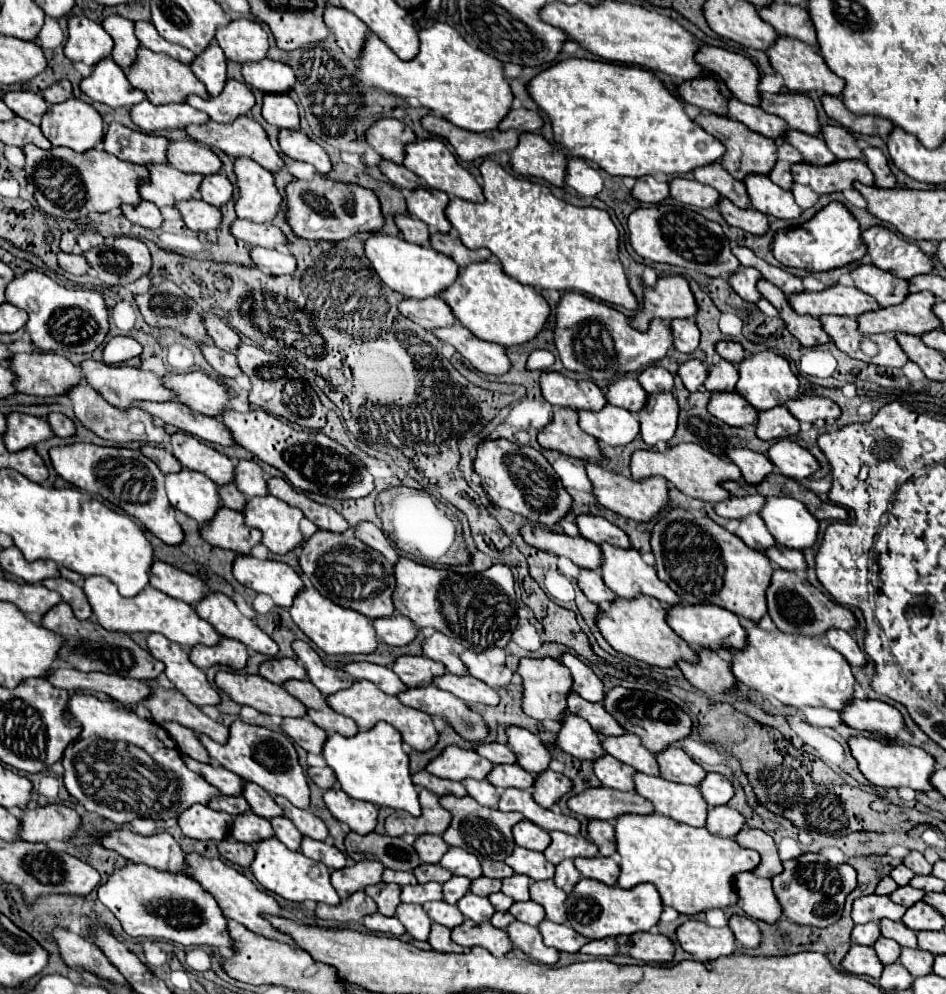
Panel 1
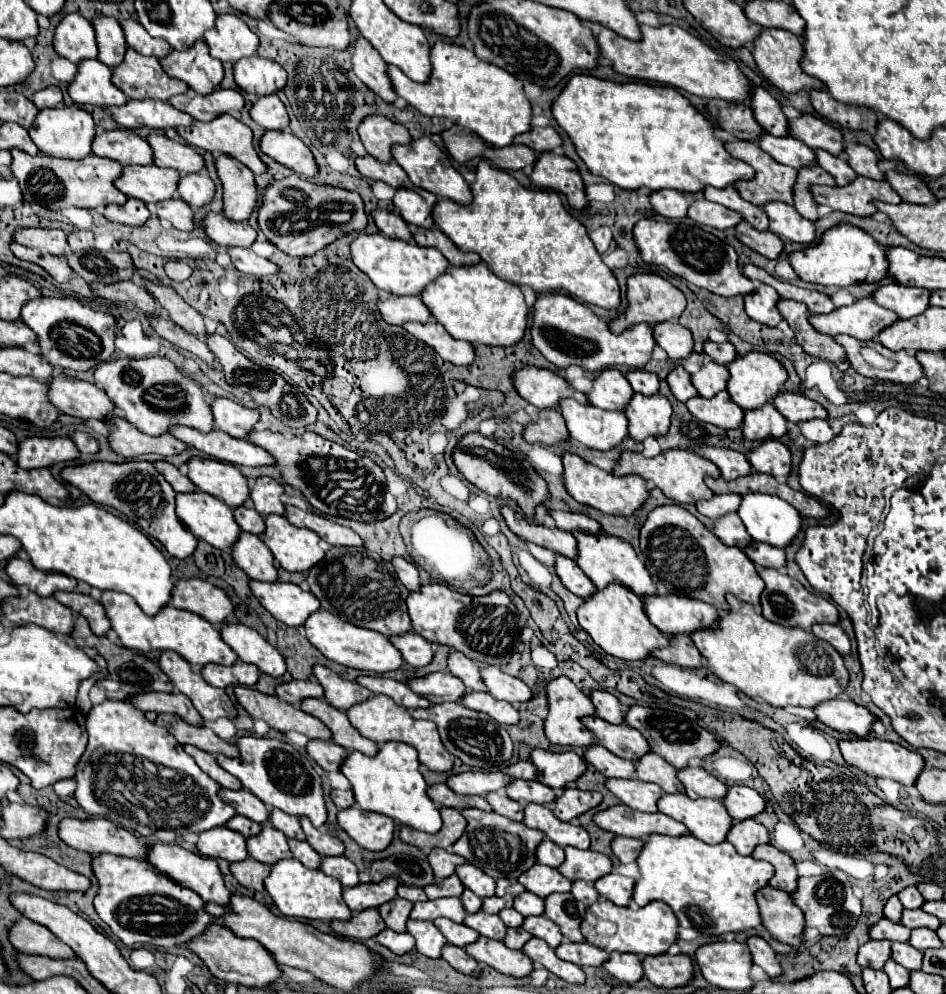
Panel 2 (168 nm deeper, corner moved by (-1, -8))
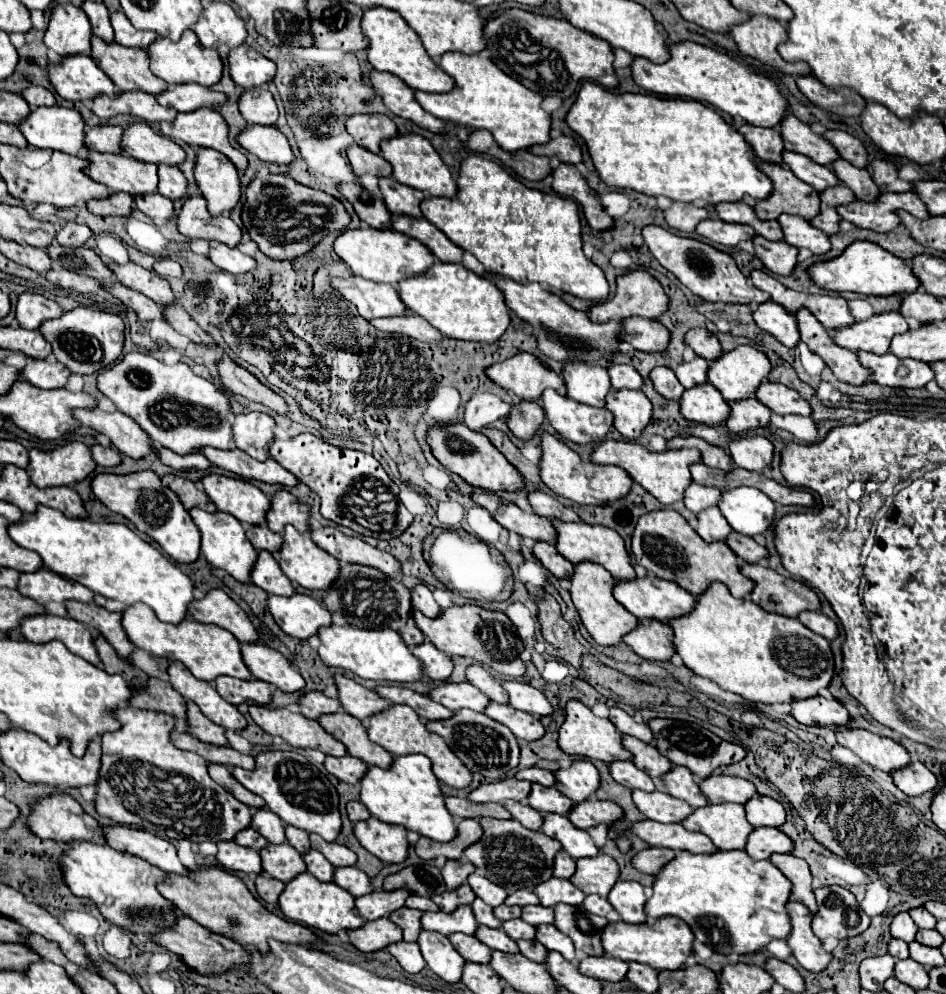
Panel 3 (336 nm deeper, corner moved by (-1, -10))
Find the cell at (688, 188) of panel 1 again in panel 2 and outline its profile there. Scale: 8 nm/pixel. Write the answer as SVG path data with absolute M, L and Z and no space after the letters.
M694 200L690 210L688 210L688 216L698 224L712 226L712 228L718 228L718 230L734 228L742 220L740 214L736 214L736 212L716 204L716 202L708 202L708 200Z

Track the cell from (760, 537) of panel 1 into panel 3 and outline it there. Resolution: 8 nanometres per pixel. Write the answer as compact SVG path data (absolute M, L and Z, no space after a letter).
M708 508L708 512L698 514L698 528L696 532L706 542L726 542L726 538L732 534L732 528L728 526L728 520L720 514L718 508Z

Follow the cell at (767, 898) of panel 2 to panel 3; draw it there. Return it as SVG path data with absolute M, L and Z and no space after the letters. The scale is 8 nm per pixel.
M788 902L786 912L790 916L792 932L788 934L786 942L798 960L798 964L810 972L820 972L828 966L832 956L822 948L822 942L814 936L810 922L812 922L812 912L800 904L800 902Z

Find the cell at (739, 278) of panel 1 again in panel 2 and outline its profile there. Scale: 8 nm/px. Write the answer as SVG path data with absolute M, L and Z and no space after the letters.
M762 286L758 292L750 294L744 298L746 302L746 312L752 320L764 324L764 326L778 326L782 322L782 316L776 308L776 302L778 302L778 294L776 290L772 290L770 286Z

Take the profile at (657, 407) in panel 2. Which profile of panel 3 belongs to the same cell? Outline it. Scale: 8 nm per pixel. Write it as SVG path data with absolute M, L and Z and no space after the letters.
M612 390L606 408L614 414L616 430L628 440L636 440L652 422L652 402L642 390Z

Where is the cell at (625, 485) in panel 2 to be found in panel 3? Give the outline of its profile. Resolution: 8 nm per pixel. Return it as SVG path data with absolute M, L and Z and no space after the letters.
M542 434L542 450L544 450L544 456L540 462L542 482L558 496L564 496L578 504L602 506L606 502L622 500L632 490L634 480L628 476L628 472L624 472L622 468L616 468L616 466L600 466L594 462L584 462L562 440L558 440L550 434Z

